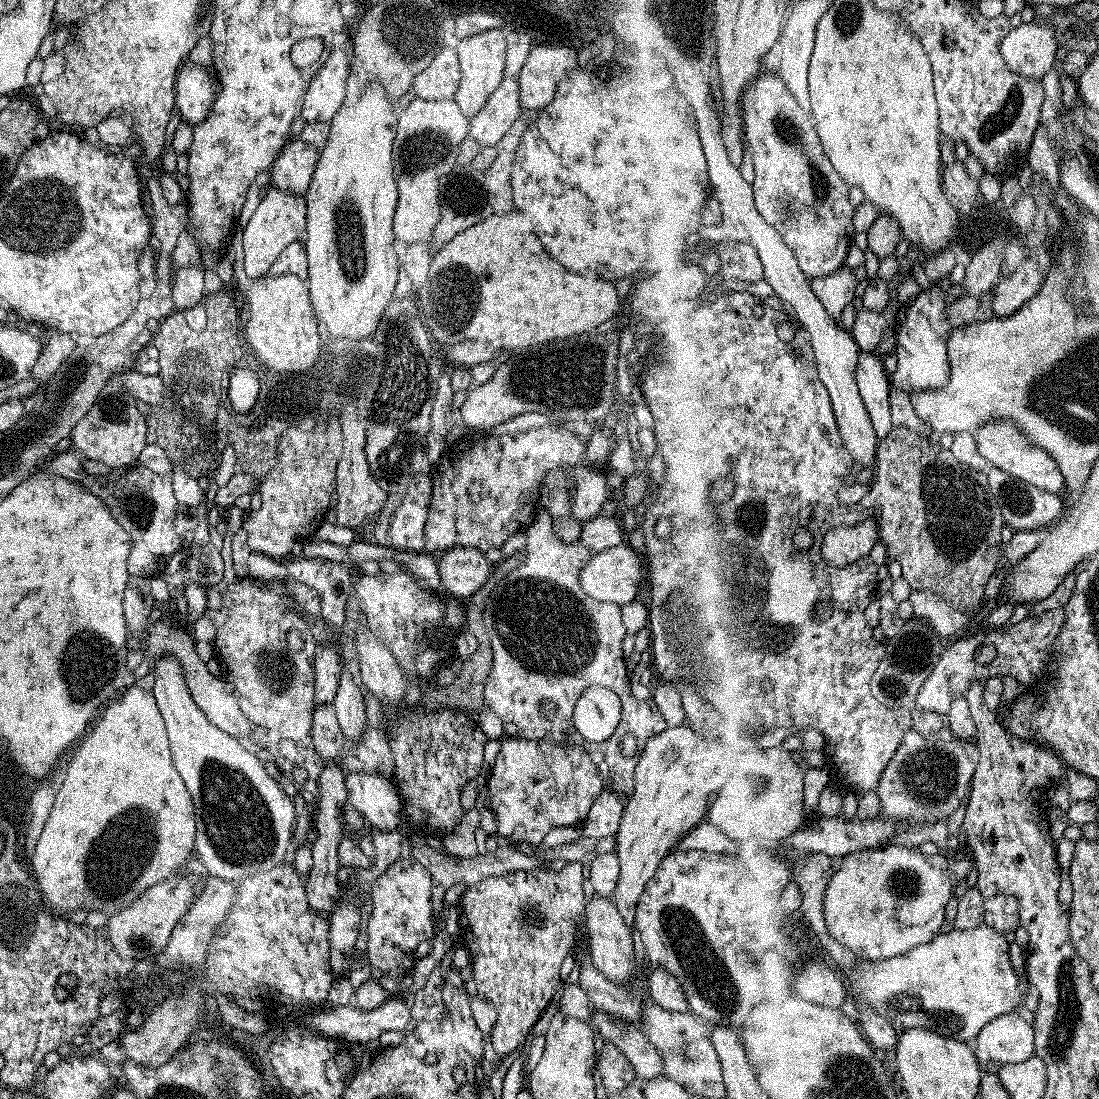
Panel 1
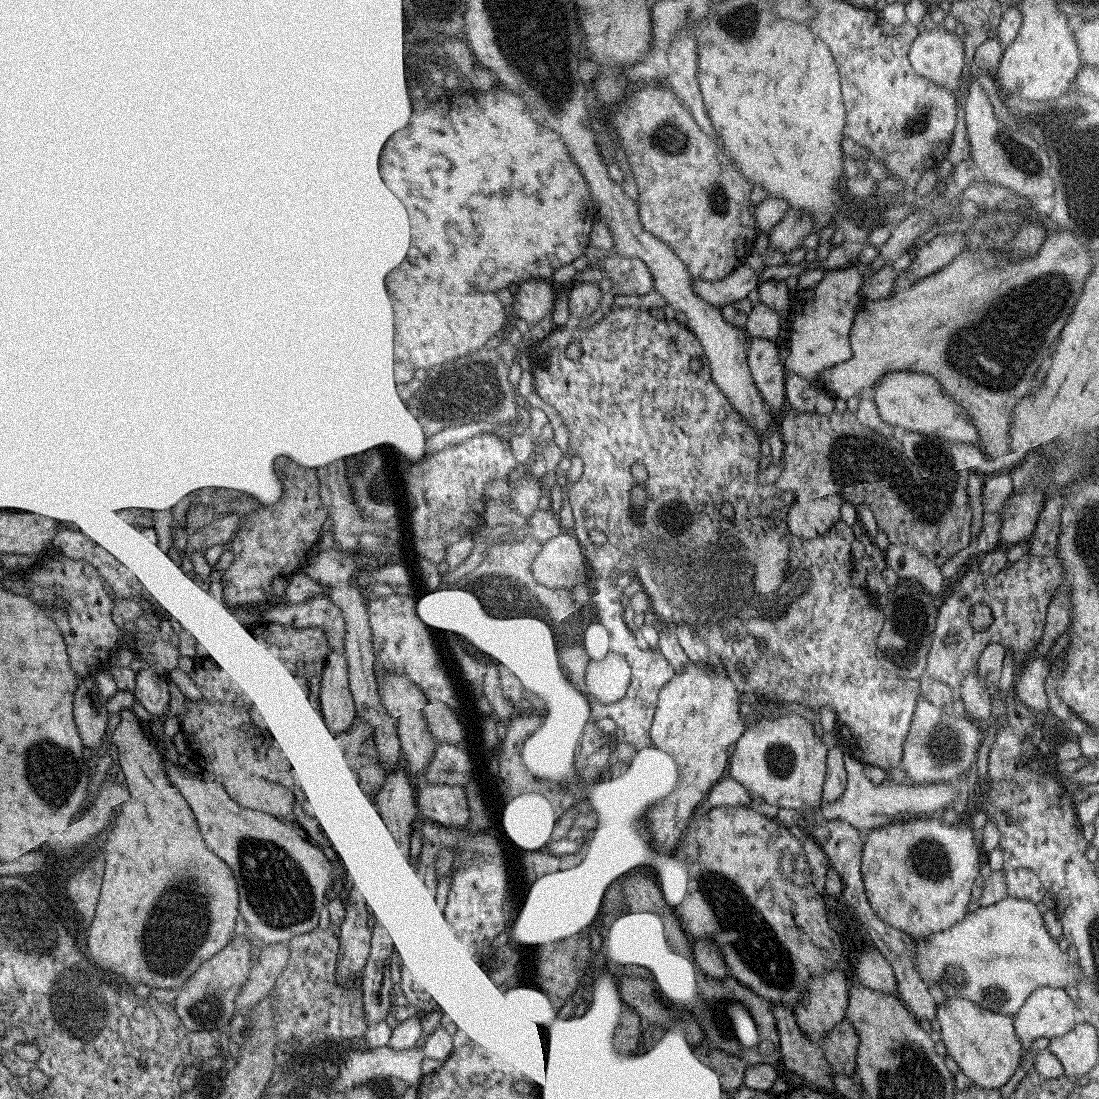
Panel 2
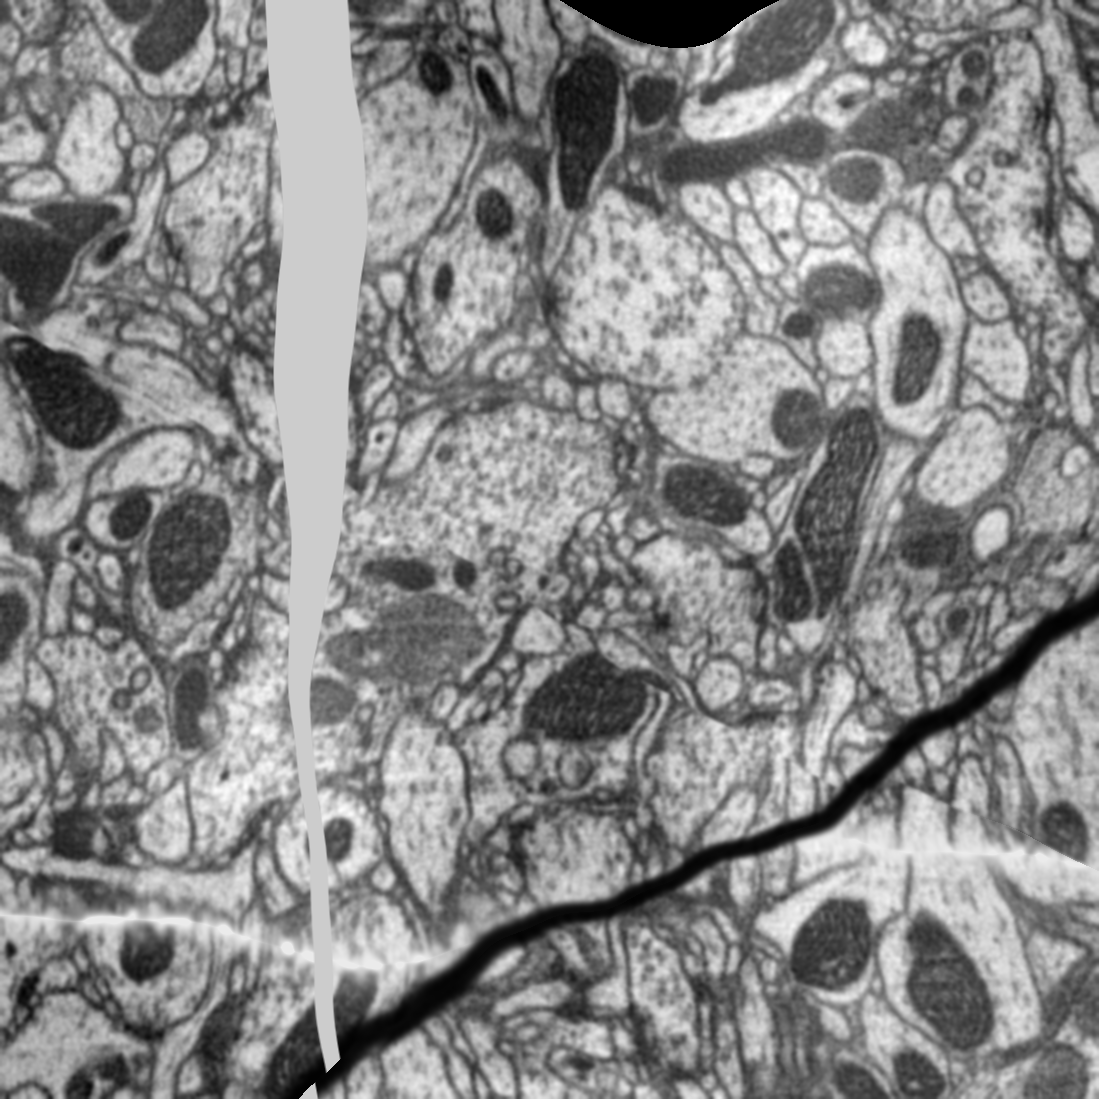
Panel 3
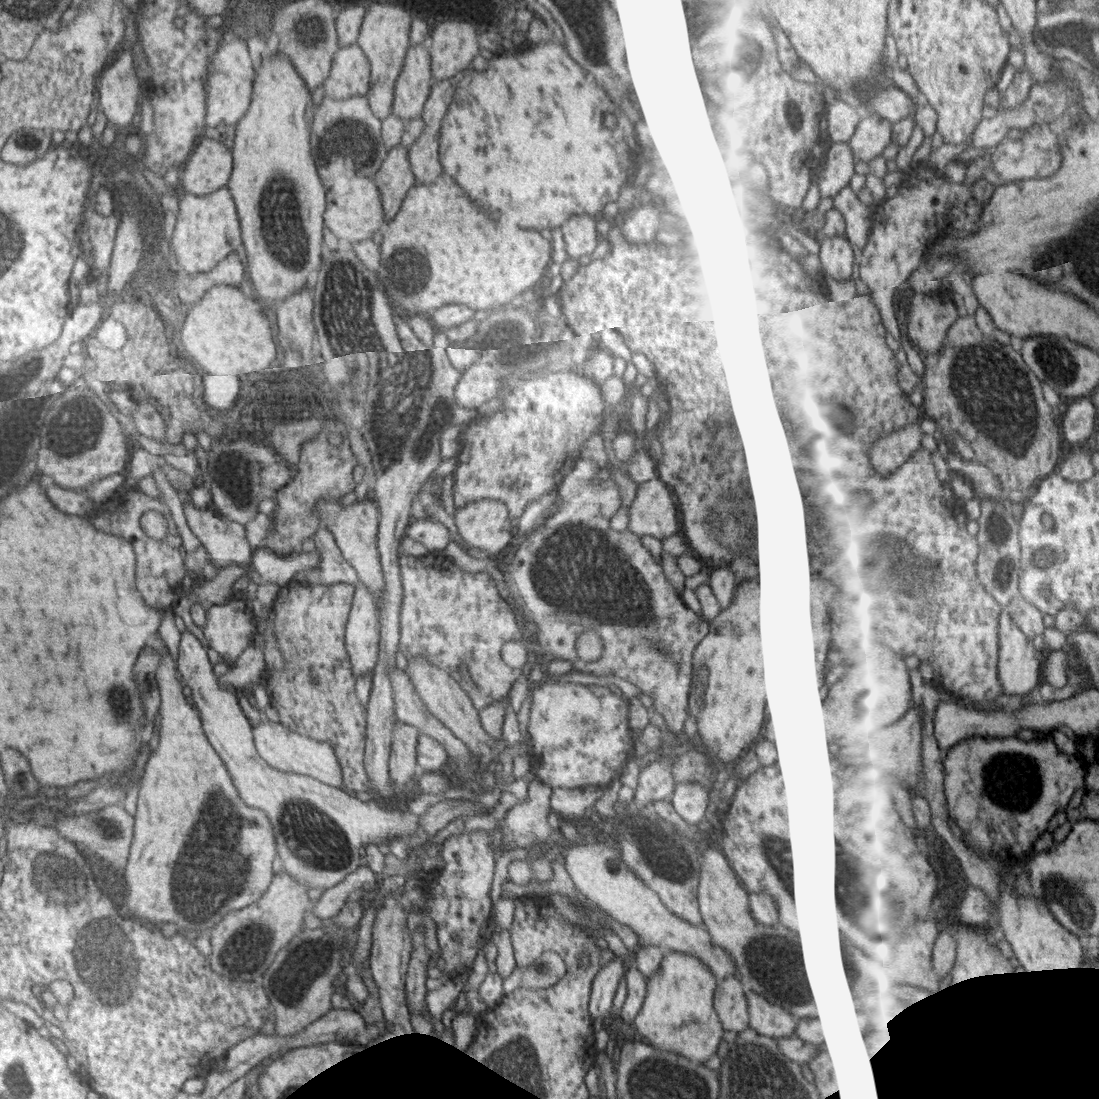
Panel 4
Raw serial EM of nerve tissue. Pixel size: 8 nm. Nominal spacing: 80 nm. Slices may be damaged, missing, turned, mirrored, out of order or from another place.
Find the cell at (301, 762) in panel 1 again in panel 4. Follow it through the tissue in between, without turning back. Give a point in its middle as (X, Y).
(317, 695)

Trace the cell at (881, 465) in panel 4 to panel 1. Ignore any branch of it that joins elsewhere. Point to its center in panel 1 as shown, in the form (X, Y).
(843, 547)

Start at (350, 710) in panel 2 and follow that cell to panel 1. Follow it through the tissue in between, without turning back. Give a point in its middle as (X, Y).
(329, 666)

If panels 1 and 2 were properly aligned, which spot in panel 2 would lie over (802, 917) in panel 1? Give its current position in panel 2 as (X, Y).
(839, 895)

